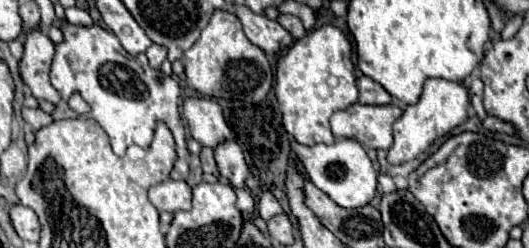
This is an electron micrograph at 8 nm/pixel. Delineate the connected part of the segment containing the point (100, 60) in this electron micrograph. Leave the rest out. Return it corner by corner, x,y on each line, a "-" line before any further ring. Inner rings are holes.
63,22
61,32
63,42
55,46
55,58
51,64
51,84
61,94
61,102
51,114
53,120
79,116
97,120
107,132
113,152
119,156
123,156
131,144
147,148
153,138
155,122
165,122
177,144
177,164
171,172
171,178
185,180
189,176
189,150
185,146
185,128
179,116
179,84
169,76
165,76
165,80
159,84
157,76
161,72
139,64
133,56
129,56
111,30
105,30
97,24
77,26
-
75,92
81,94
81,98
89,104
89,114
77,114
67,106
69,96

